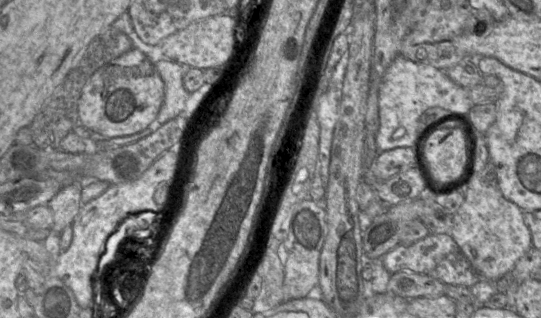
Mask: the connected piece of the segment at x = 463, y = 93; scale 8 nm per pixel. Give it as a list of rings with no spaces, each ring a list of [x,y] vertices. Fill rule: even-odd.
[[[398,55],[383,74],[378,90],[378,112],[380,125],[375,134],[379,152],[398,147],[415,149],[420,131],[418,120],[423,112],[431,107],[448,110],[449,117],[469,119],[468,113],[474,106],[468,89],[453,82],[446,74],[428,64],[415,63]]]

